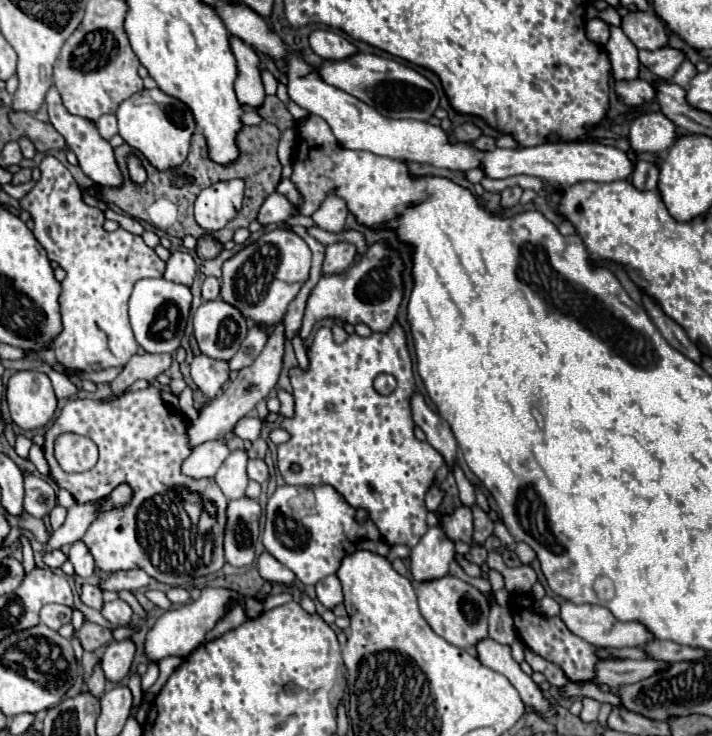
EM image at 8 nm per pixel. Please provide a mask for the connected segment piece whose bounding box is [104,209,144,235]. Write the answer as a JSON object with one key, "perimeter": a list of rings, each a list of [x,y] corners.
{"perimeter":[[[111,209],[105,210],[104,215],[106,219],[117,221],[120,227],[131,232],[132,234],[142,235],[144,232],[144,228],[141,223],[132,217],[118,214]]]}

